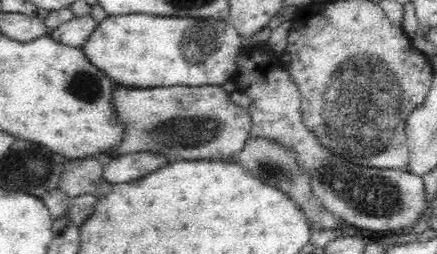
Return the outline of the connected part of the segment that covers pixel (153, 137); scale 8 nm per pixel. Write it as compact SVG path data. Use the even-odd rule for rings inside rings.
M113 85L113 107L124 126L124 137L111 151L95 155L107 162L120 155L137 152L161 154L169 161L205 159L227 160L238 155L250 137L252 120L248 109L239 107L221 86L169 86L137 89Z

